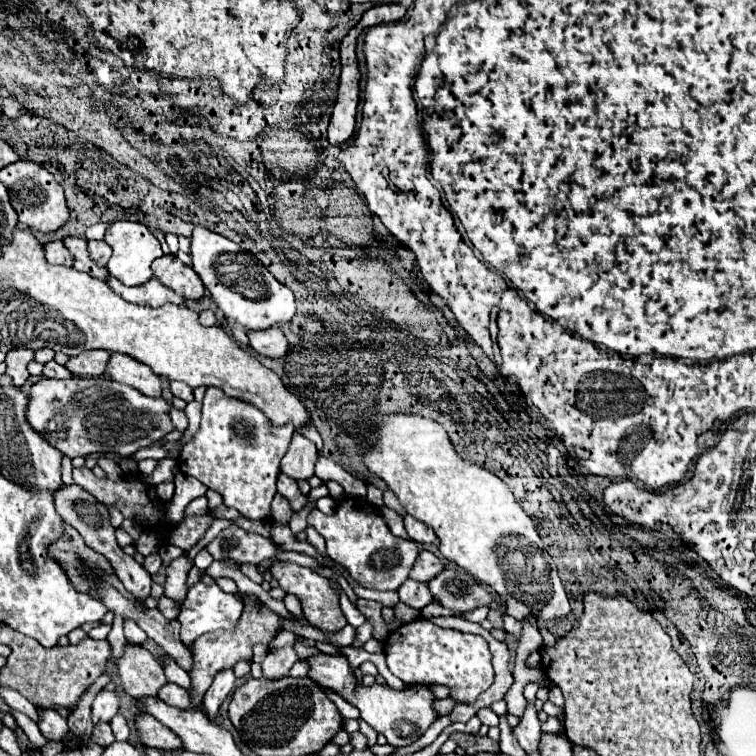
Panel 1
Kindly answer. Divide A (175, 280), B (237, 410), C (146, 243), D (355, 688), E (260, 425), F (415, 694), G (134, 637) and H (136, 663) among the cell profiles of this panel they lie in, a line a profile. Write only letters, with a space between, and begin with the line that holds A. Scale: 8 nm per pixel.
A
B E
C
D F
G
H

